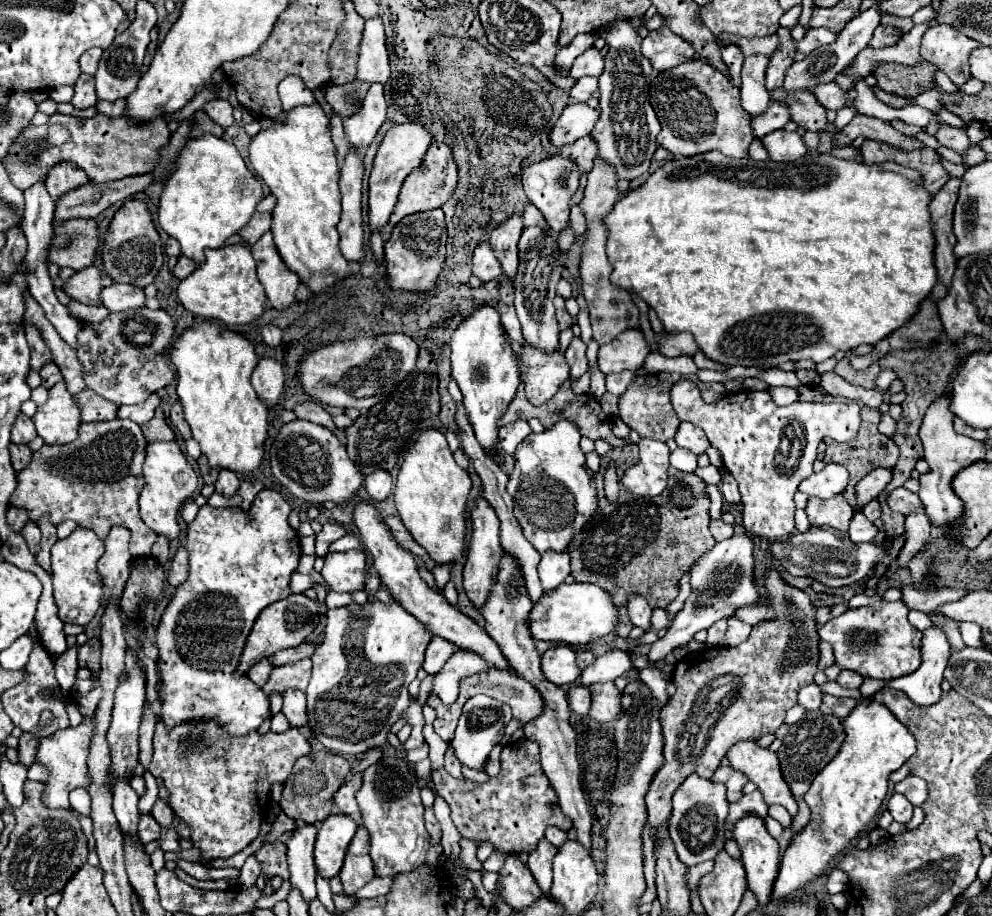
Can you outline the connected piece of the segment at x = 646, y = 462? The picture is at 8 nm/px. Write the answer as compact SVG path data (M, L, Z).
M639 440L639 462L625 470L621 484L635 496L659 496L669 478L669 448L663 442Z

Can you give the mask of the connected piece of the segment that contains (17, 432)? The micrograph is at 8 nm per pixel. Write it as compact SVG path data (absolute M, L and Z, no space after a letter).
M19 414L19 420L15 420L15 428L11 432L11 442L13 444L29 444L31 440L37 438L37 430L31 418L25 414Z

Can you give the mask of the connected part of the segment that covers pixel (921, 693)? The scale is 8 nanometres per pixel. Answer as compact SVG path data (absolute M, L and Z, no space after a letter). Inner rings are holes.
M931 624L923 632L921 640L921 668L909 676L901 676L885 682L889 688L905 692L915 704L931 706L941 698L941 680L951 656L951 644L947 634L937 624Z

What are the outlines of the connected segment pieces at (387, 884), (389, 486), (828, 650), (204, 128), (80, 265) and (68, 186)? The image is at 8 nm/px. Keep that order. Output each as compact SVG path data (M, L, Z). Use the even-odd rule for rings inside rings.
M373 878L367 886L363 886L355 896L357 898L375 898L375 896L385 896L391 888L391 878Z
M377 470L365 476L365 490L371 500L385 500L393 490L393 478L385 470Z
M819 642L819 650L821 650L821 658L819 658L819 668L825 670L829 668L833 662L833 648L827 642Z
M203 110L195 112L195 122L193 122L191 138L201 138L201 136L205 136L205 134L213 134L213 136L217 136L217 138L223 138L223 132L225 132L225 130L223 130L219 124L211 122L209 116L207 116Z
M67 220L61 224L53 224L55 238L53 240L63 240L63 236L71 236L71 248L51 248L49 260L55 262L57 266L69 266L73 270L83 270L95 262L97 248L101 244L99 238L99 228L95 220Z
M59 162L49 170L45 184L47 184L47 192L51 194L51 198L57 200L61 194L87 184L87 176L85 176L83 168L71 164L71 162Z

